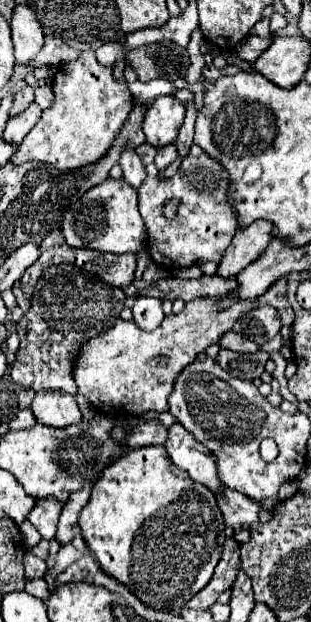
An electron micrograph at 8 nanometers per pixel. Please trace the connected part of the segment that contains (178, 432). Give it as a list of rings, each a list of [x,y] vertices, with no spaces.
[[[174,423],[168,433],[166,451],[172,463],[184,469],[196,483],[206,485],[210,491],[220,491],[224,483],[220,483],[220,477],[216,475],[216,459],[212,459],[212,453],[204,443],[196,443],[196,439],[192,439],[192,435],[178,423]]]

